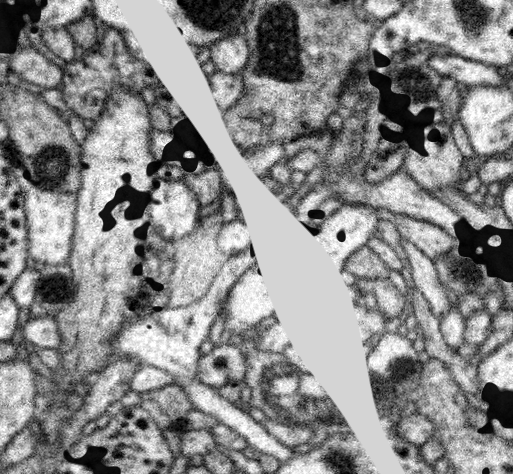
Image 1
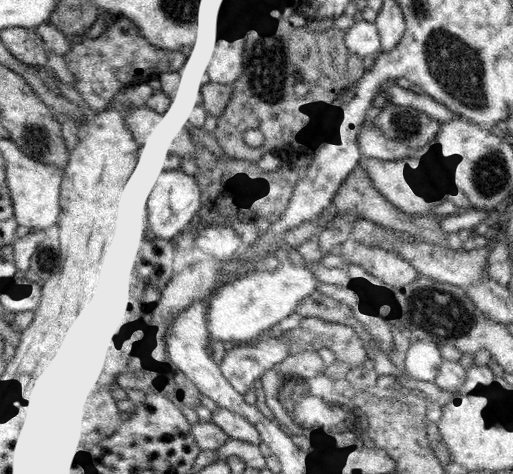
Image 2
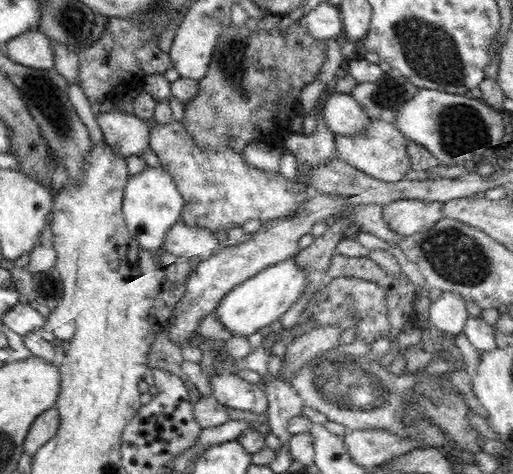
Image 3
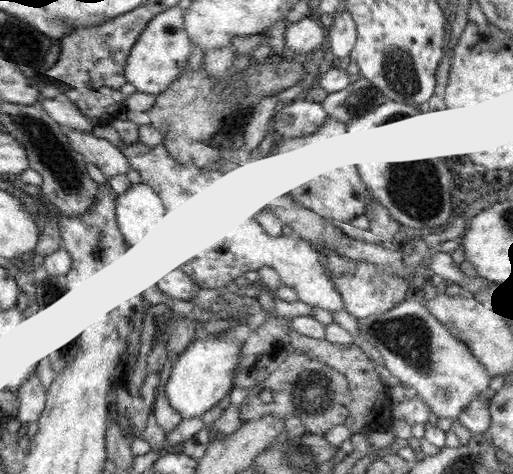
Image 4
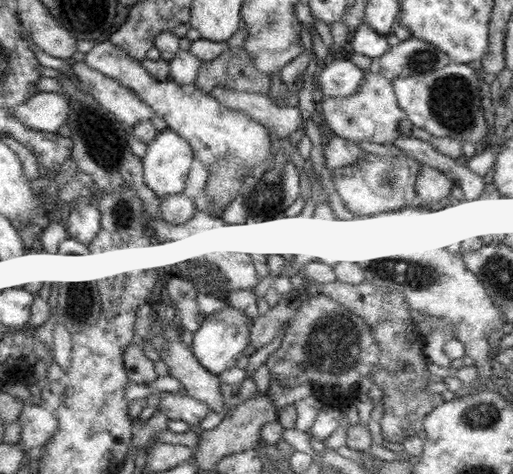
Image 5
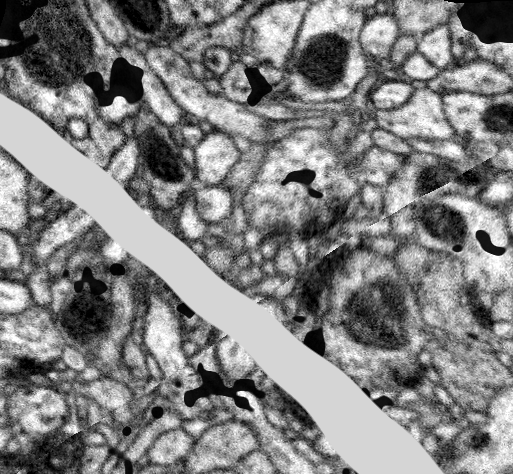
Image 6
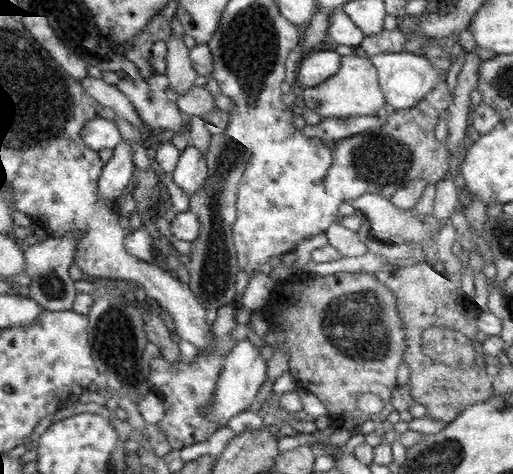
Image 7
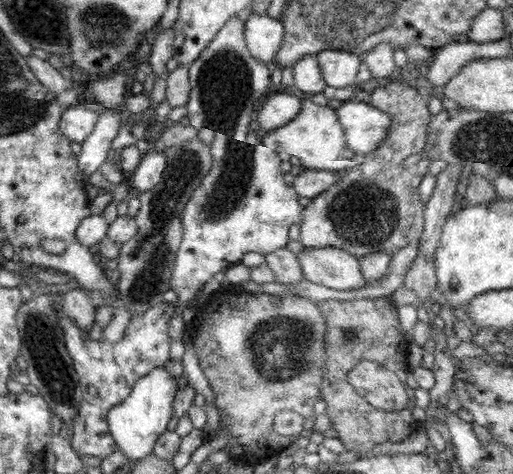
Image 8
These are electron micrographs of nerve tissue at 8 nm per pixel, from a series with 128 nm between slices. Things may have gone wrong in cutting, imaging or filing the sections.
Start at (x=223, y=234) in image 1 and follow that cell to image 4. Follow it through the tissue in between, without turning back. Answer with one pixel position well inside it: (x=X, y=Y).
(x=172, y=282)

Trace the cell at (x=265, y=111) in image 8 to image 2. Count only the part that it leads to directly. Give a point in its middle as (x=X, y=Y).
(x=372, y=143)

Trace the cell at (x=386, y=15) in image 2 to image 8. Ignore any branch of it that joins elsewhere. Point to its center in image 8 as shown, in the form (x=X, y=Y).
(x=338, y=68)

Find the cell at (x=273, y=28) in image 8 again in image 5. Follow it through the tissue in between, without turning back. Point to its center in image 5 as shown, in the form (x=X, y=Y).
(x=327, y=3)

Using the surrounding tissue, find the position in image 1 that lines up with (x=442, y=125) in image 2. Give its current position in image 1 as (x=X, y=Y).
(x=456, y=78)

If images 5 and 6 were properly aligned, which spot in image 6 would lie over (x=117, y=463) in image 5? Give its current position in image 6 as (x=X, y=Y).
(x=138, y=440)

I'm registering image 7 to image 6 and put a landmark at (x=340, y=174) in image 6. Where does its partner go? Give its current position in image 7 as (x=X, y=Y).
(x=312, y=198)

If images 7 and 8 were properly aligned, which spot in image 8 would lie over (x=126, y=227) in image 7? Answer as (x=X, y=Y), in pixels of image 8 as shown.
(x=76, y=219)

